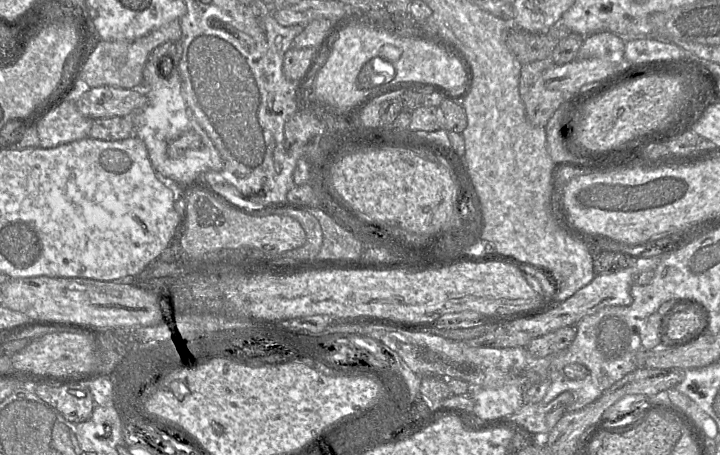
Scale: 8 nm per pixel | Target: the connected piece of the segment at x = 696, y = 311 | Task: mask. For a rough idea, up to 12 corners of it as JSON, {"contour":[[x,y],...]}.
{"contour":[[693,305],[672,315],[661,344],[678,344],[704,327]]}

